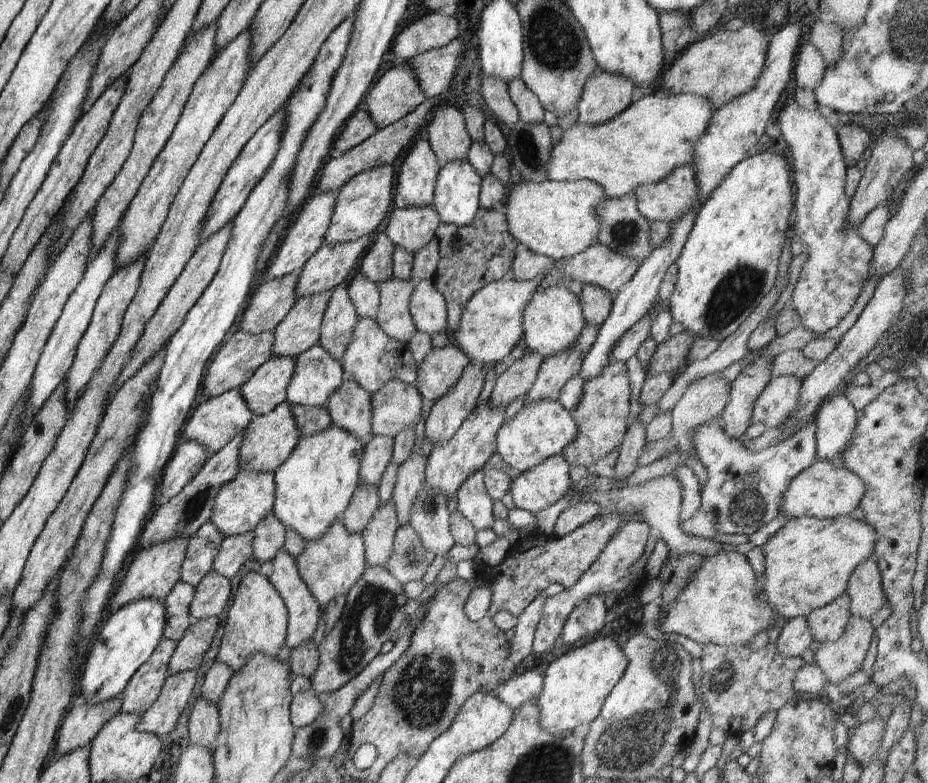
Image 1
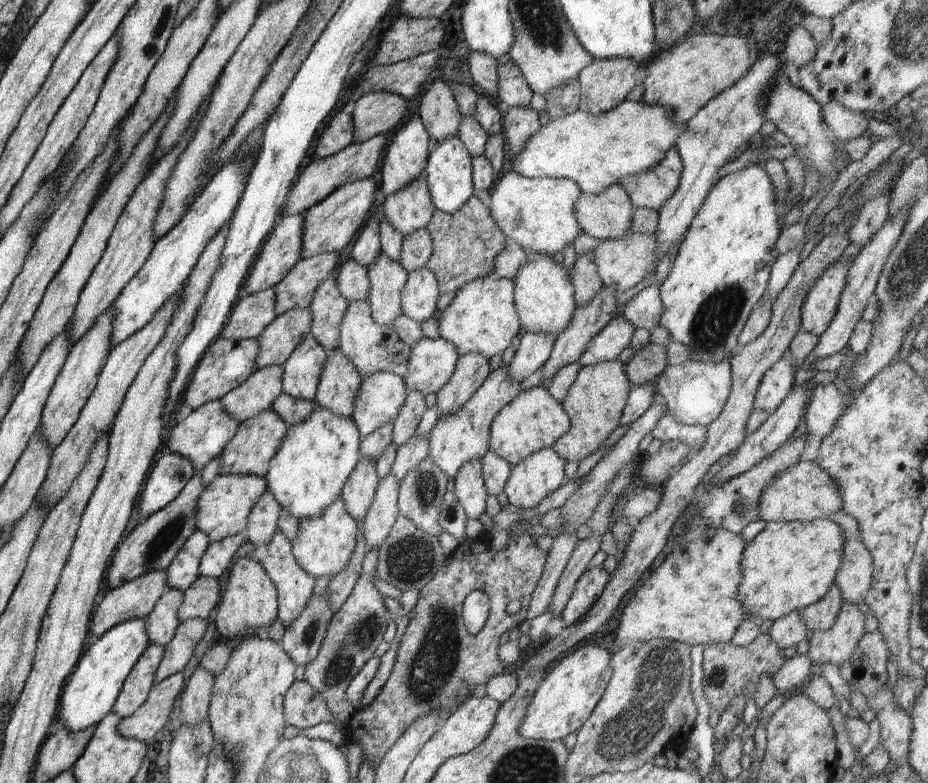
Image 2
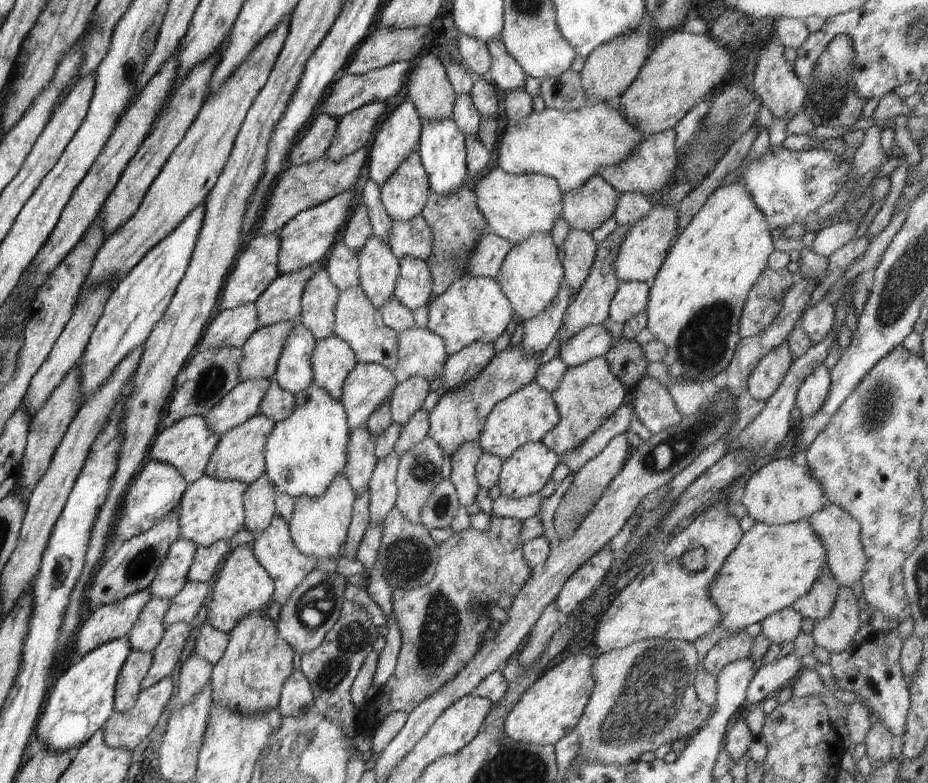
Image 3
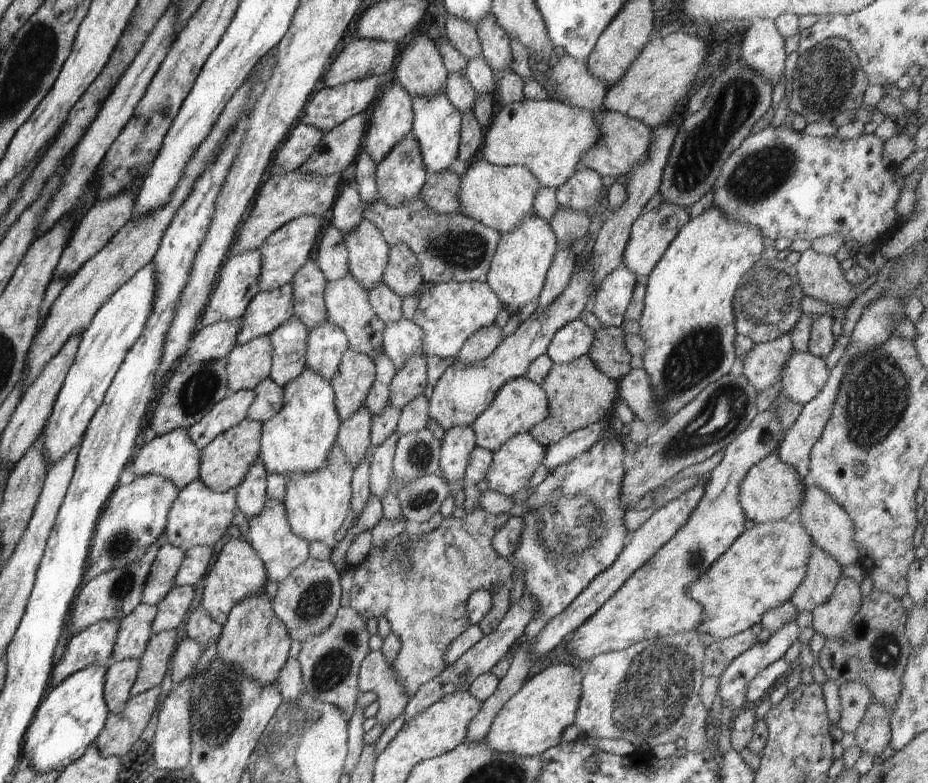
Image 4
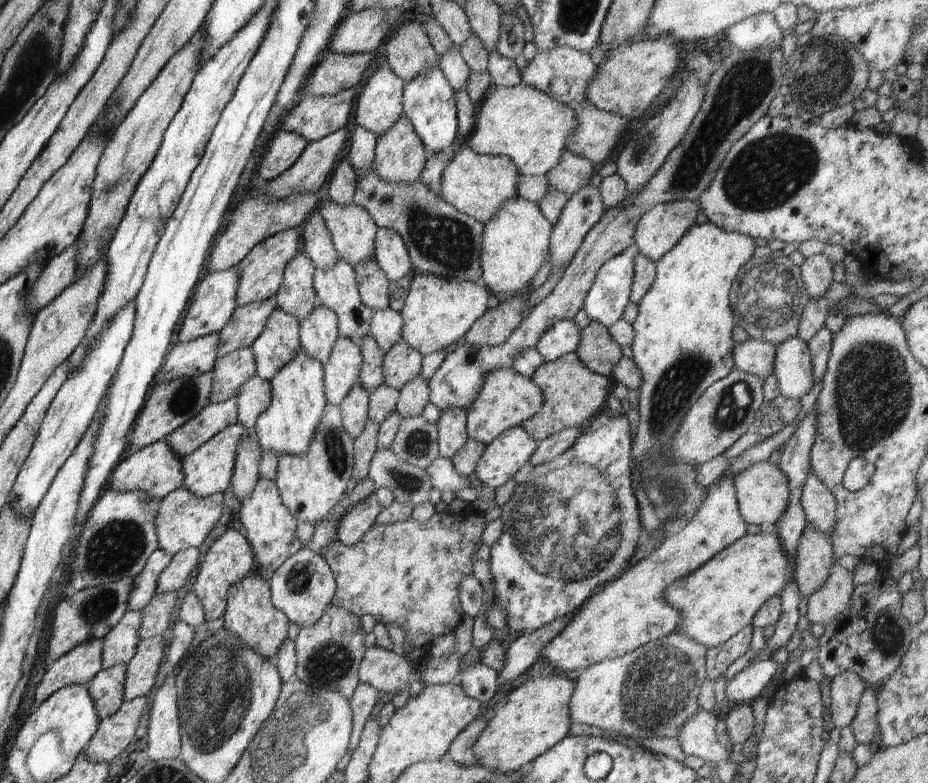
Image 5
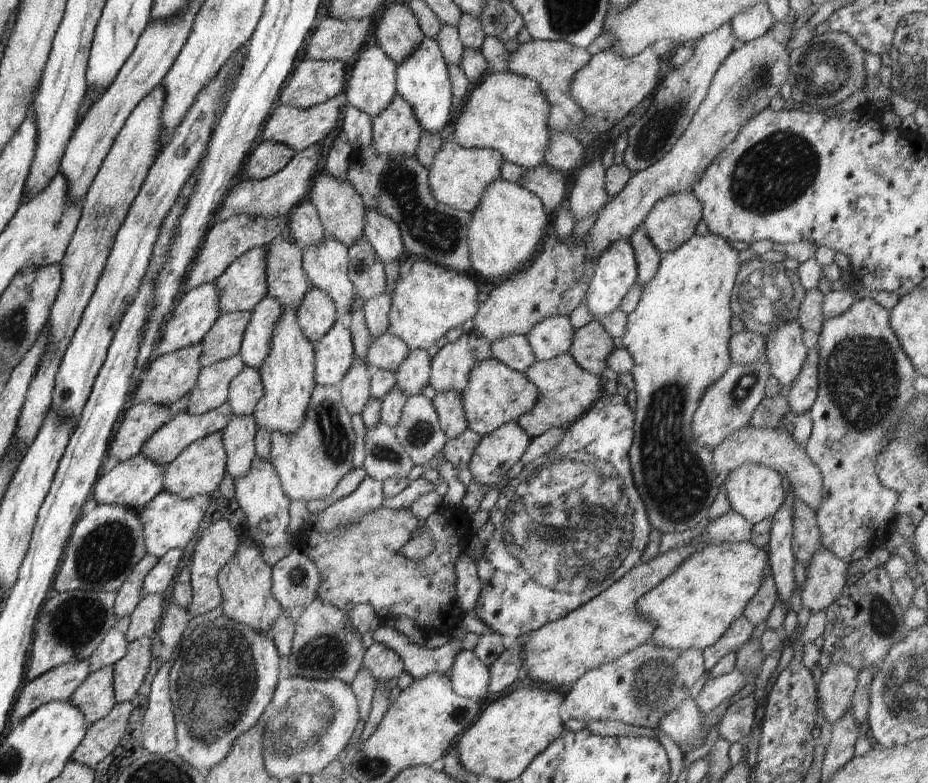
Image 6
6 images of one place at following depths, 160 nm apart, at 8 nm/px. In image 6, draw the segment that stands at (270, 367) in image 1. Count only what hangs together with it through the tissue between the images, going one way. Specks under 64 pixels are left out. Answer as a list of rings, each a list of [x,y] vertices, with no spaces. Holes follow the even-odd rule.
[[[227,402],[203,415],[193,415],[188,411],[176,413],[175,415],[172,415],[172,418],[165,425],[162,425],[152,436],[149,436],[149,439],[142,445],[139,454],[148,457],[157,465],[164,466],[165,464],[172,462],[194,441],[217,433],[218,431],[222,431],[229,423],[229,418],[232,414],[231,406]]]

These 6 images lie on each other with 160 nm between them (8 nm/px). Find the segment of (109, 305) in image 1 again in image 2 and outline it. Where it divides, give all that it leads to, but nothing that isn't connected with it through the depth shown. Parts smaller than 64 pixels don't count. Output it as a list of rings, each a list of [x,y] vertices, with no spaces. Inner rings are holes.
[[[113,306],[98,317],[88,332],[69,350],[65,363],[54,381],[45,402],[39,424],[39,432],[47,444],[57,447],[68,431],[76,424],[80,411],[96,388],[98,375],[111,351],[110,337],[113,329]]]

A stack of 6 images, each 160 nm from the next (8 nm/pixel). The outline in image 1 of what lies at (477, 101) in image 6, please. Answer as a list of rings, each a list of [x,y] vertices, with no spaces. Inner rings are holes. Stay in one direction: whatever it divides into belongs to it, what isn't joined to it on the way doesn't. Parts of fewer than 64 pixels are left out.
[[[656,89],[650,95],[644,96],[637,102],[617,114],[612,120],[597,124],[574,123],[564,131],[556,144],[553,144],[548,159],[547,178],[550,181],[577,181],[588,179],[604,188],[608,199],[617,199],[641,184],[655,183],[665,179],[676,167],[693,163],[694,143],[708,128],[714,109],[707,98],[690,93],[673,95]]]

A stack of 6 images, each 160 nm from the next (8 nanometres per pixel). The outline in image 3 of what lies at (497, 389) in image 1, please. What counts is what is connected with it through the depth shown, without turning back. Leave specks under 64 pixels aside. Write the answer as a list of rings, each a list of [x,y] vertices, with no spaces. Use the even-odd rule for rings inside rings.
[[[564,280],[558,288],[557,299],[554,299],[544,311],[524,321],[524,333],[520,346],[532,354],[540,354],[548,348],[556,332],[561,327],[563,316],[568,308],[571,290]]]

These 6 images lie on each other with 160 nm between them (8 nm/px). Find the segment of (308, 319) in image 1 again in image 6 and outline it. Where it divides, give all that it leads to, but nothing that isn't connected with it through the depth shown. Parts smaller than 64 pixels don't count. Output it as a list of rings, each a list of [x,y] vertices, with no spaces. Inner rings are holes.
[[[239,354],[203,367],[189,394],[185,410],[193,415],[203,415],[222,406],[227,402],[232,379],[244,367],[244,361]]]

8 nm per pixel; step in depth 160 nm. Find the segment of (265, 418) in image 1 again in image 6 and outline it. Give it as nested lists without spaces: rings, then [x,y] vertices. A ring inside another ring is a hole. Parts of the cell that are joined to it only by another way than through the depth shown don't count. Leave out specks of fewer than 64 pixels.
[[[222,431],[198,439],[186,447],[172,462],[163,467],[163,490],[178,498],[189,499],[196,495],[211,495],[227,470],[227,454],[222,442]]]

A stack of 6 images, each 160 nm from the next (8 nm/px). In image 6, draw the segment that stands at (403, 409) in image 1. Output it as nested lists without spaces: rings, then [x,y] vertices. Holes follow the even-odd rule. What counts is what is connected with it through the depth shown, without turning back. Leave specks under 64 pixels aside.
[[[338,319],[317,342],[315,350],[315,382],[324,386],[340,384],[355,359],[355,348],[346,321]]]

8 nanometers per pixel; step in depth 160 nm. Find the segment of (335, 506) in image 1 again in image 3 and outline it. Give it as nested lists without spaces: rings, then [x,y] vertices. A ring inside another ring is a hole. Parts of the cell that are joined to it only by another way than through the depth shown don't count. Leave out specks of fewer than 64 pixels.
[[[312,383],[308,388],[301,390],[295,396],[295,407],[291,415],[272,427],[265,440],[263,448],[265,458],[265,473],[274,483],[276,491],[282,491],[293,499],[299,496],[310,498],[321,497],[334,480],[334,477],[343,470],[347,461],[347,446],[349,432],[347,416],[339,400],[333,399],[326,389]]]

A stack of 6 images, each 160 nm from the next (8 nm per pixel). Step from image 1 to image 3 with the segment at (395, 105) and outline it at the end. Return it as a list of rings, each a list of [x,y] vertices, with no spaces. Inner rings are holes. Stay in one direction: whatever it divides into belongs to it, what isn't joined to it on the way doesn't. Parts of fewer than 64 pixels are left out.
[[[375,102],[357,108],[338,121],[333,141],[324,158],[339,161],[365,148],[376,132],[378,118],[385,113],[386,102]]]

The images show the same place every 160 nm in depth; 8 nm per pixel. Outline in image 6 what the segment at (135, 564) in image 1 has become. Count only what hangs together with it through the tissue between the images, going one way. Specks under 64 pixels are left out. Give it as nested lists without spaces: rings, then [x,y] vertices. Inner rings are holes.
[[[88,659],[70,661],[29,681],[15,700],[9,720],[15,727],[31,712],[52,701],[68,701],[76,687],[90,674]]]

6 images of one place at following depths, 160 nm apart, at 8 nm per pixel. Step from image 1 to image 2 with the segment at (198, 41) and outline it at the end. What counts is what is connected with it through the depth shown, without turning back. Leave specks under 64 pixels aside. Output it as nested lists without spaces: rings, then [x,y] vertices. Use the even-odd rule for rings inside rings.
[[[175,94],[169,100],[165,111],[159,116],[158,120],[152,125],[152,128],[142,137],[138,146],[133,150],[133,156],[130,157],[120,172],[113,176],[113,179],[106,186],[100,198],[96,200],[94,206],[86,215],[86,220],[82,225],[78,238],[72,245],[70,254],[62,263],[61,269],[54,275],[50,284],[46,287],[44,296],[38,305],[34,318],[30,321],[28,330],[19,344],[19,371],[18,377],[26,377],[38,362],[47,344],[50,344],[60,333],[67,330],[67,324],[71,321],[76,305],[79,301],[80,293],[91,277],[92,271],[102,258],[108,239],[114,230],[118,217],[122,214],[124,207],[138,183],[146,176],[150,170],[151,160],[153,159],[153,148],[156,147],[158,135],[165,127],[166,121],[171,115],[175,105]]]

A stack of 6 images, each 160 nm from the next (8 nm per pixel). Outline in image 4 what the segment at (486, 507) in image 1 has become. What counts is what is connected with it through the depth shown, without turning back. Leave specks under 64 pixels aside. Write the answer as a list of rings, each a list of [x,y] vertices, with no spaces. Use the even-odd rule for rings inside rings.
[[[468,425],[449,428],[441,440],[439,467],[451,483],[465,488],[465,470],[469,454],[476,448],[475,434]]]

